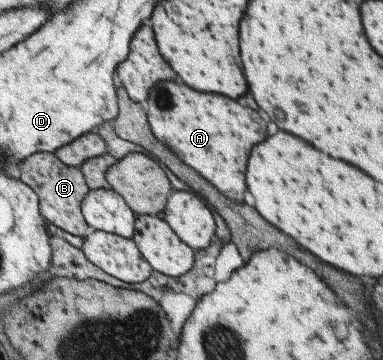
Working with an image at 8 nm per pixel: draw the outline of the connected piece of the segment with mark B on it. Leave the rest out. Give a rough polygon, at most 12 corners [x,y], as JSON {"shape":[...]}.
{"shape":[[55,152],[19,165],[50,226],[82,238],[91,192],[80,167]]}

